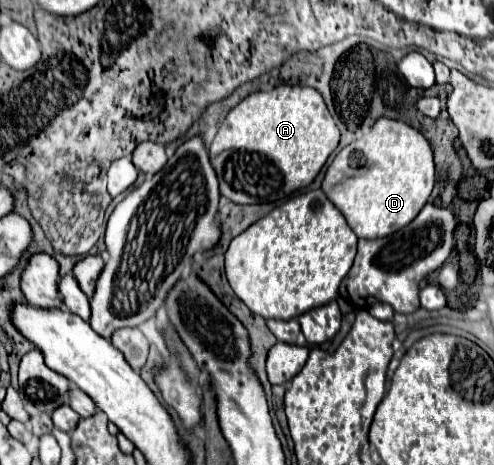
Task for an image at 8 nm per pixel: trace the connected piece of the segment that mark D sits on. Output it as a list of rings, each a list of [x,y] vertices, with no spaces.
[[[379,118],[373,130],[347,144],[329,164],[323,192],[341,210],[359,238],[383,238],[407,226],[427,204],[435,184],[435,164],[429,140],[405,122]]]

